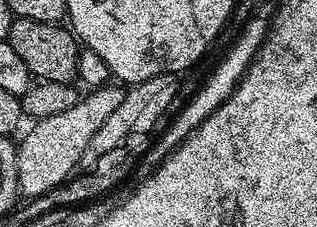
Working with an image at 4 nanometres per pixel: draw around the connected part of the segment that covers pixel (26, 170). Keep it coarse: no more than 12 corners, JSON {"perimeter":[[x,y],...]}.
{"perimeter":[[117,84],[36,119],[17,146],[17,188],[33,199],[81,166],[122,104]]}

